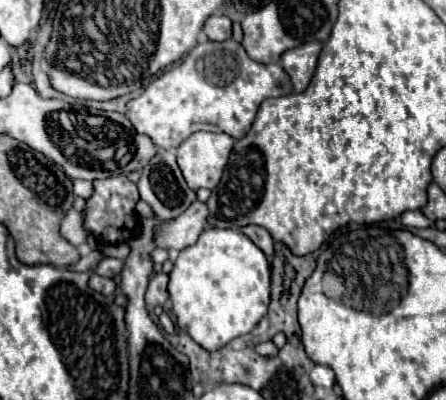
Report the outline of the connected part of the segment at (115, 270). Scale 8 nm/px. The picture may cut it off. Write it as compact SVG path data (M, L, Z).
M104 257L104 259L98 263L96 273L104 275L104 277L112 277L112 279L116 279L116 277L120 275L122 267L124 267L124 261L122 261L122 259L116 259L116 257Z

